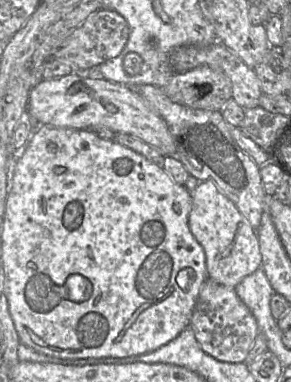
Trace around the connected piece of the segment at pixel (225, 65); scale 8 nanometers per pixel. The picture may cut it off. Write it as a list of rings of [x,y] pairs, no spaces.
[[[220,42],[209,46],[179,46],[170,53],[169,64],[174,73],[182,73],[203,65],[220,69],[229,77],[232,84],[232,99],[239,106],[243,109],[250,109],[258,106],[262,90],[259,79],[253,68],[247,66],[235,53]]]

